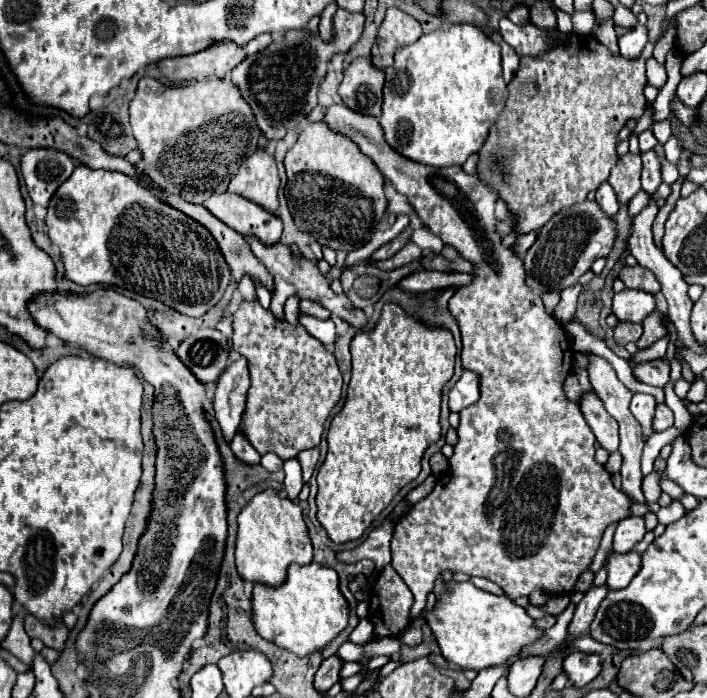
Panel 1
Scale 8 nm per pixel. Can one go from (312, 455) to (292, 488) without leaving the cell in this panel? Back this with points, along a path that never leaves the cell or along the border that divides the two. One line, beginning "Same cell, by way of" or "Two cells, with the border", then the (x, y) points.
Two cells, with the border (297, 457), (302, 467), (303, 481), (305, 483)

